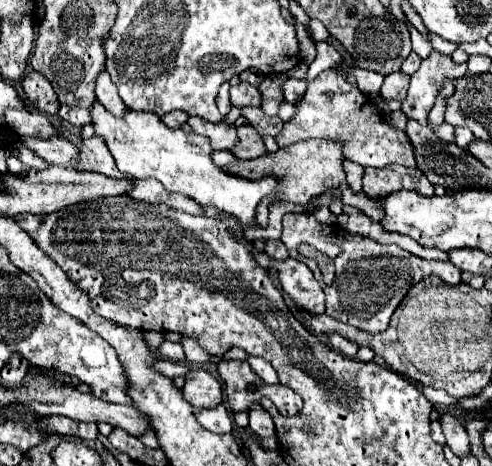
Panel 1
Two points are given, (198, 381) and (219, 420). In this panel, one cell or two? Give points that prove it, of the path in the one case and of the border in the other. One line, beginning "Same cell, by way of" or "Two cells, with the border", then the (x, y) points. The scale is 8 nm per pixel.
Two cells, with the border (194, 409), (210, 410), (219, 406), (219, 404), (222, 404)

